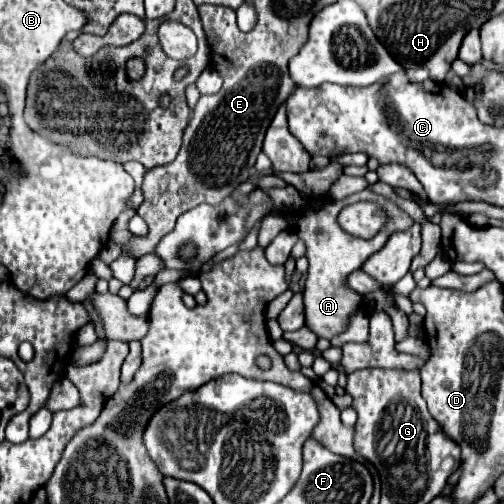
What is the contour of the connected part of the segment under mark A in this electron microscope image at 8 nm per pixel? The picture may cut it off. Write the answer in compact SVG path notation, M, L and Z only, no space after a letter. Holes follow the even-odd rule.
M364 190L358 194L350 194L344 200L324 200L324 204L320 208L314 208L314 202L306 202L304 210L300 210L296 214L296 222L294 222L294 230L298 234L298 238L306 244L306 258L308 258L308 280L303 291L305 325L316 334L316 336L324 336L324 338L332 338L336 334L340 334L346 324L350 314L354 314L360 306L362 306L362 298L360 294L352 292L346 288L346 276L358 268L362 268L362 264L378 250L382 250L390 238L390 234L394 234L396 230L408 230L414 224L414 220L402 210L398 208L392 200L374 194L372 190ZM360 200L368 200L368 202L378 202L386 208L390 222L384 230L380 230L374 238L370 240L362 240L362 238L354 238L350 236L346 230L342 230L342 226L338 224L338 214L342 208L346 208L348 204L360 202Z

